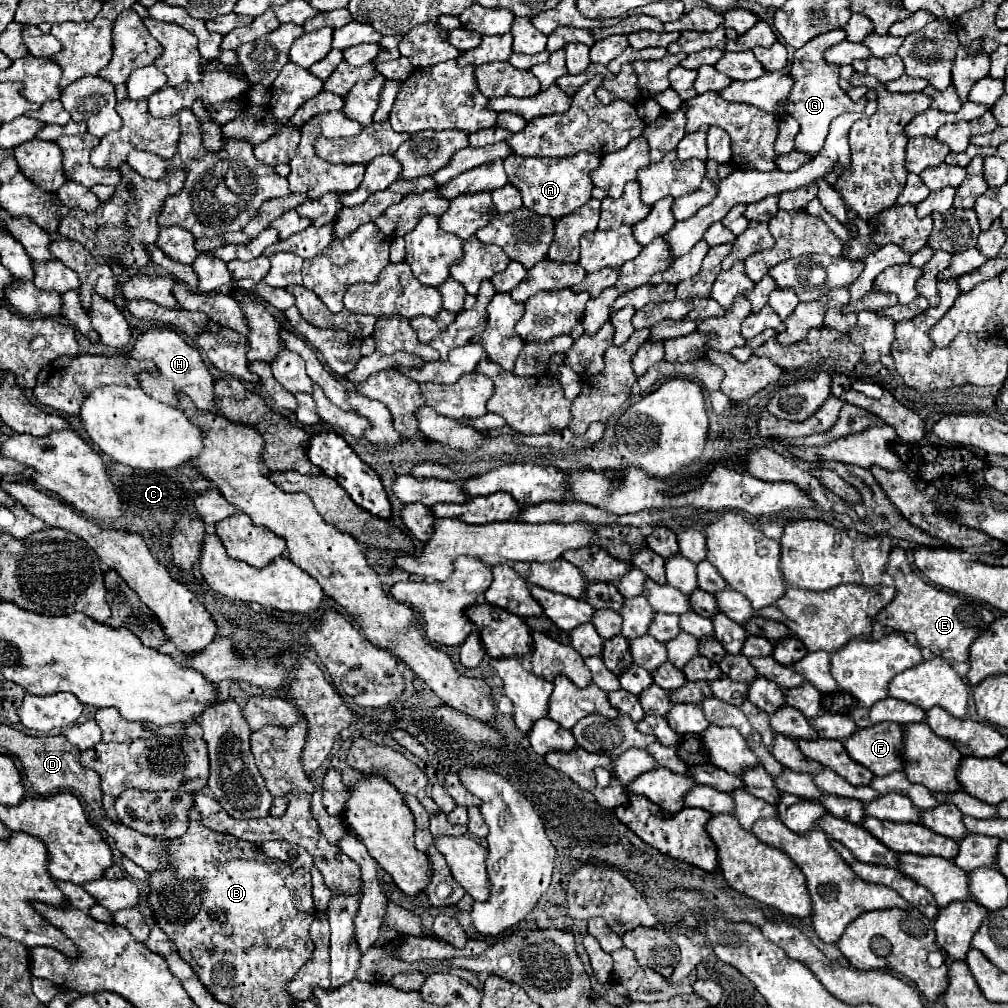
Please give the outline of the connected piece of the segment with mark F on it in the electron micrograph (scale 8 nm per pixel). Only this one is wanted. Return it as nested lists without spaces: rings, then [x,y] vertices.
[[[888,721],[866,729],[858,727],[854,735],[844,739],[848,755],[874,775],[888,775],[898,769],[902,771],[902,745],[904,729]]]

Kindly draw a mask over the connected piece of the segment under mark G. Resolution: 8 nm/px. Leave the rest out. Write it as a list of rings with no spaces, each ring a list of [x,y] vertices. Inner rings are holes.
[[[836,29],[830,33],[818,35],[816,39],[812,39],[812,43],[806,43],[804,47],[800,47],[794,53],[794,63],[790,69],[790,75],[794,77],[794,87],[792,87],[786,101],[782,101],[780,104],[785,108],[788,115],[792,115],[800,123],[800,133],[796,135],[796,151],[816,155],[824,145],[830,121],[842,113],[864,111],[864,107],[868,103],[866,95],[860,97],[860,101],[852,101],[838,85],[838,79],[840,79],[838,67],[826,63],[826,59],[824,59],[824,51],[836,43],[842,43],[844,39],[846,39],[846,31]]]

